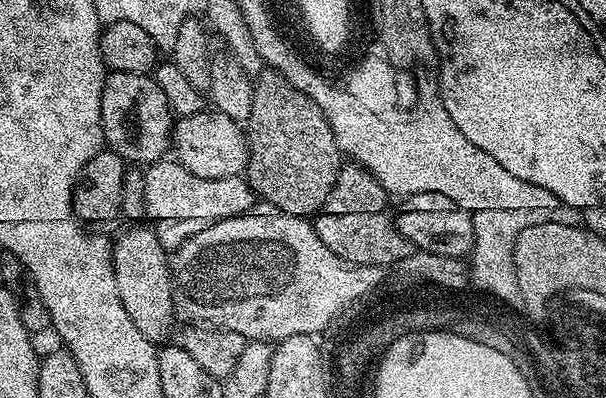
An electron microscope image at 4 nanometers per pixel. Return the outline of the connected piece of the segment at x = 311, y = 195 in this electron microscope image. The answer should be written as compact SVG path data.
M264 67L253 83L253 110L245 122L249 158L245 179L260 201L279 208L285 214L311 218L323 207L341 167L341 153L325 114L297 86L293 86L274 68Z

